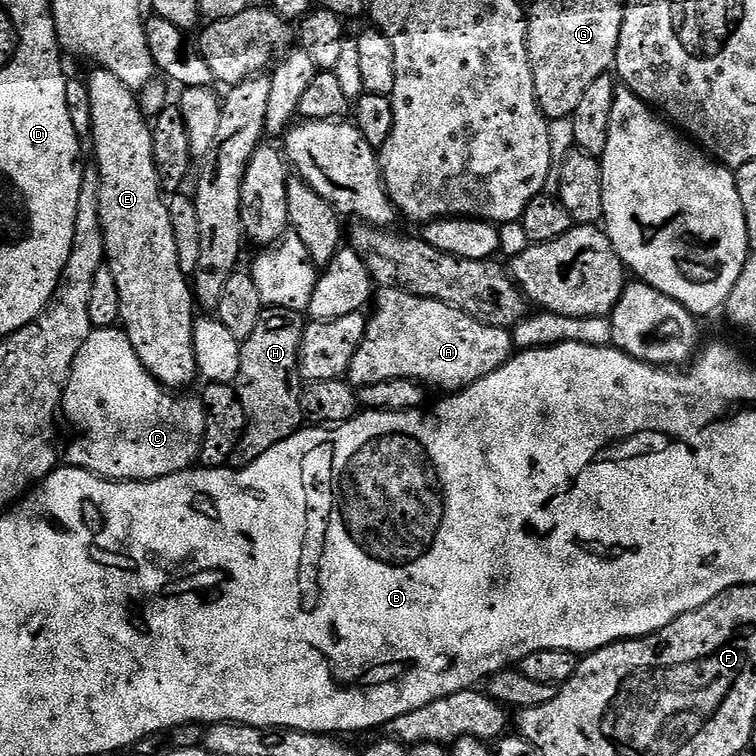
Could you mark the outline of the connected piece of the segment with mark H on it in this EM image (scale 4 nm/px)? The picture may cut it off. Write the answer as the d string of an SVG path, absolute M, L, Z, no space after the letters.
M265 307L258 326L254 326L254 334L240 345L241 370L234 387L242 402L242 410L246 410L248 425L244 427L238 446L234 446L230 464L235 469L258 462L266 450L299 432L305 423L300 401L302 377L299 373L300 339L305 323L305 317L299 312Z

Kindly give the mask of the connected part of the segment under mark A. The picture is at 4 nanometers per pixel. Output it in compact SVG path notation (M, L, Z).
M386 288L375 297L362 346L358 346L358 354L354 354L350 362L346 379L357 390L378 382L401 379L415 380L429 389L441 388L444 394L455 394L461 388L468 388L478 382L483 376L494 374L494 370L501 368L513 355L514 345L509 329L486 326L470 318L470 314L441 300L423 300L420 296L397 288Z

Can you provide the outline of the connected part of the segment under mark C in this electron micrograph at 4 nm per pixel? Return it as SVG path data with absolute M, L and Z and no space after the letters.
M119 327L97 328L82 342L64 388L63 415L68 415L76 437L68 448L67 463L105 480L157 480L193 467L200 455L206 430L204 401L188 394L173 394L148 373L134 354L130 338Z

